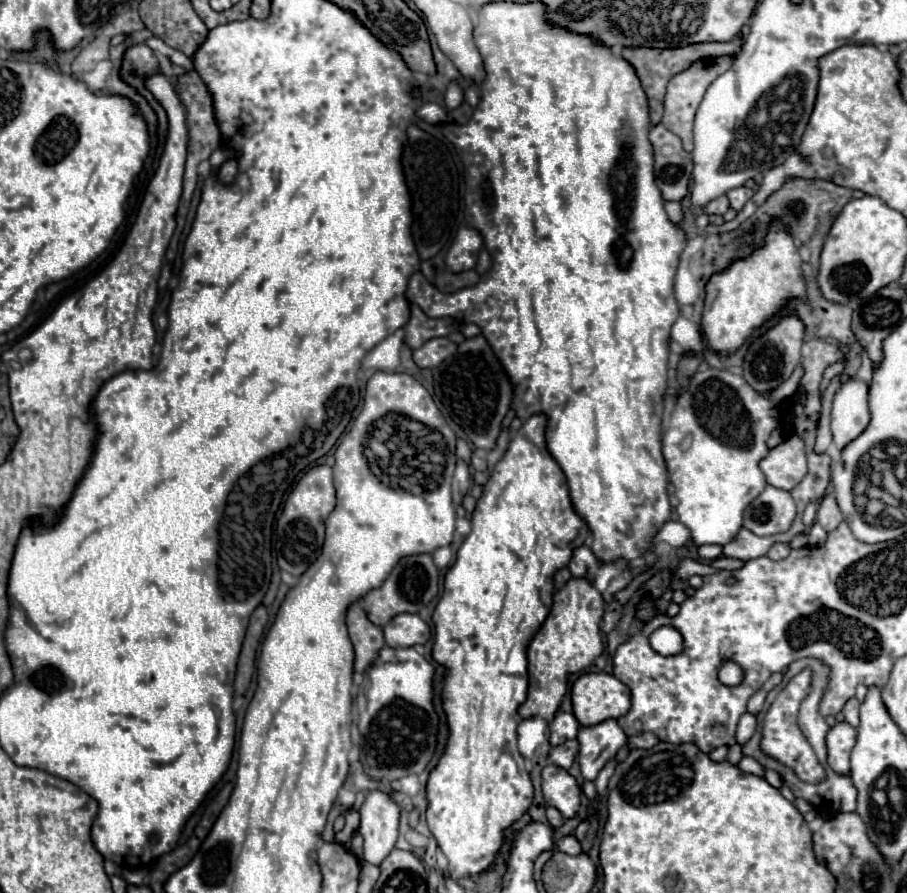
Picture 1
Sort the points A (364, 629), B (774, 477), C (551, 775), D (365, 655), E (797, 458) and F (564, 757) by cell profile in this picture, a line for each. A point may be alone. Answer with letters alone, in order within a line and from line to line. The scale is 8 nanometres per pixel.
A D
B E
C
F

